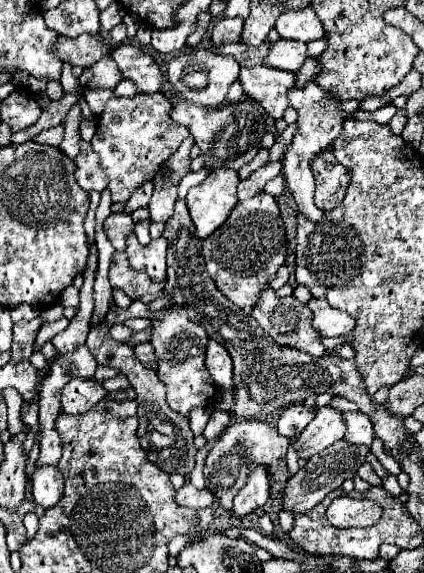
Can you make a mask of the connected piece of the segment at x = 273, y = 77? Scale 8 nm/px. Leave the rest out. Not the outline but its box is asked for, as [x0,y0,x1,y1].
[239,66,297,120]

